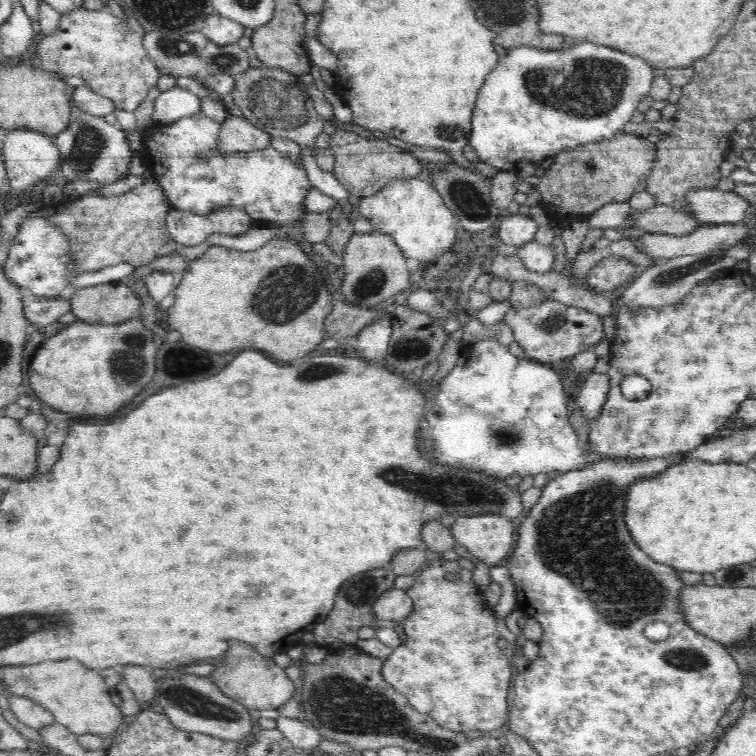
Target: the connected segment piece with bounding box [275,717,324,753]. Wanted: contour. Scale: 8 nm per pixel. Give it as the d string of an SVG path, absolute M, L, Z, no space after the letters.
M278 717L275 721L277 729L292 742L294 751L310 753L324 739L317 729L306 721L286 717Z

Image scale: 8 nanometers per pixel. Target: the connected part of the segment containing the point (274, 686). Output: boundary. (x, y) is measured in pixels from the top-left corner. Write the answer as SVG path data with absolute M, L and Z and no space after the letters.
M242 642L232 644L228 654L230 654L230 660L228 660L230 664L216 668L210 678L232 700L248 709L261 711L269 708L277 709L288 699L297 697L297 686L294 681L284 673L284 669L276 665L272 657L264 658L252 646Z

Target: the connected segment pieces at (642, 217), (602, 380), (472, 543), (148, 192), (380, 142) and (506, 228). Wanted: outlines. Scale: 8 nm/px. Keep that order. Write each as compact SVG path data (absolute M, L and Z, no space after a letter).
M656 205L648 210L630 214L636 228L648 233L683 235L701 226L689 212L666 205Z
M592 373L578 391L575 392L574 401L587 421L596 420L600 416L609 391L610 378L608 374Z
M477 514L459 516L451 525L451 533L456 541L466 546L480 561L489 567L506 563L506 556L512 552L514 542L514 526L511 519L502 514Z
M146 180L124 194L103 196L89 191L62 212L48 217L69 236L74 271L94 272L122 262L136 269L150 264L154 258L176 253L177 242L166 225L172 206L162 191L158 183Z
M339 129L329 137L329 149L335 156L332 174L346 187L350 195L369 197L386 186L389 180L409 179L420 174L422 162L396 142L378 138L370 140L358 136L355 132Z
M519 211L503 216L496 229L504 244L519 247L534 241L539 225L540 222L533 219L530 214L523 215Z

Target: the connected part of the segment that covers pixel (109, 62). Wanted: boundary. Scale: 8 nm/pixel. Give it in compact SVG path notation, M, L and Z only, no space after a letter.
M78 8L61 16L55 31L47 35L40 34L37 38L32 62L49 73L78 76L94 92L112 100L116 109L134 112L146 98L147 92L156 86L158 77L161 75L152 59L148 57L142 37L116 16L103 10L92 11Z

